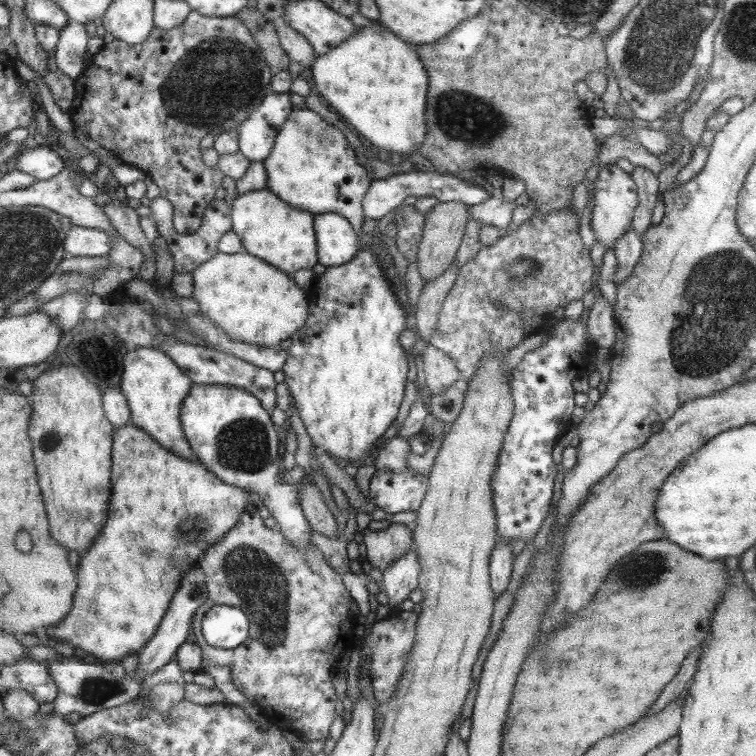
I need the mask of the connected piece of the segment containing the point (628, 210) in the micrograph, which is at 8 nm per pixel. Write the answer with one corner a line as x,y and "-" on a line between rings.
611,163
601,167
593,186
594,206
590,217
590,228
596,240
600,240
608,249
613,250
621,234
631,226
634,210
638,204
636,183
631,174

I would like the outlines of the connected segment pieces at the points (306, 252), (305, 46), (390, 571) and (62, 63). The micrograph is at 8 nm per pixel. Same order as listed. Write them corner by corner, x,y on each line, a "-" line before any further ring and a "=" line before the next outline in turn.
264,188
236,195
232,208
232,231
238,236
243,252
260,258
285,274
301,268
311,269
315,260
316,234
313,234
314,215
297,210
=
280,21
275,26
280,47
285,51
287,58
301,64
304,69
310,67
316,54
308,39
=
413,548
399,557
382,573
383,591
388,596
388,608
399,608
400,602
419,585
420,563
=
68,21
63,28
58,29
57,46
53,52
56,68
72,81
83,70
83,59
87,54
85,48
87,39
87,32
78,22

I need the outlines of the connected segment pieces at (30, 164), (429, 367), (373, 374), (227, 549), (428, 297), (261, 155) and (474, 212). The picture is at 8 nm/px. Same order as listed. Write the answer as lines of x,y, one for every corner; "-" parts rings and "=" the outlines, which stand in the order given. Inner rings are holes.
45,144
17,154
14,168
34,176
37,181
44,181
56,177
63,170
64,164
57,152
=
427,346
420,356
423,360
425,386
429,388
432,395
437,396
445,392
446,388
460,378
453,362
433,346
=
367,247
359,250
351,262
326,267
325,273
314,276
308,288
308,316
304,325
289,338
291,346
285,351
287,361
281,370
312,446
323,449
340,462
347,462
343,468
351,472
391,426
403,400
407,362
397,334
405,328
405,318
385,284
377,260
367,252
=
245,511
239,522
211,545
198,561
204,571
208,597
193,614
192,628
195,642
203,651
202,666
227,666
233,686
244,693
245,698
262,709
264,718
281,731
297,731
307,741
323,741
329,737
329,726
335,718
333,676
338,673
339,656
345,650
345,640
353,628
353,616
349,614
349,592
342,583
342,575
333,572
323,560
321,552
308,544
296,548
280,532
267,530
259,518
259,513
-
224,604
240,608
248,620
248,635
235,648
225,650
209,647
202,637
201,623
209,608
=
453,264
431,282
423,282
414,317
415,334
426,345
429,341
429,336
433,335
433,331
435,331
443,299
447,296
451,285
458,276
458,270
459,268
456,268
=
267,93
261,106
237,126
238,151
250,162
264,161
293,108
289,93
=
493,195
479,204
471,205
468,208
469,218
480,222
481,225
486,224
503,230
511,221
515,208
514,202
508,203
501,196

